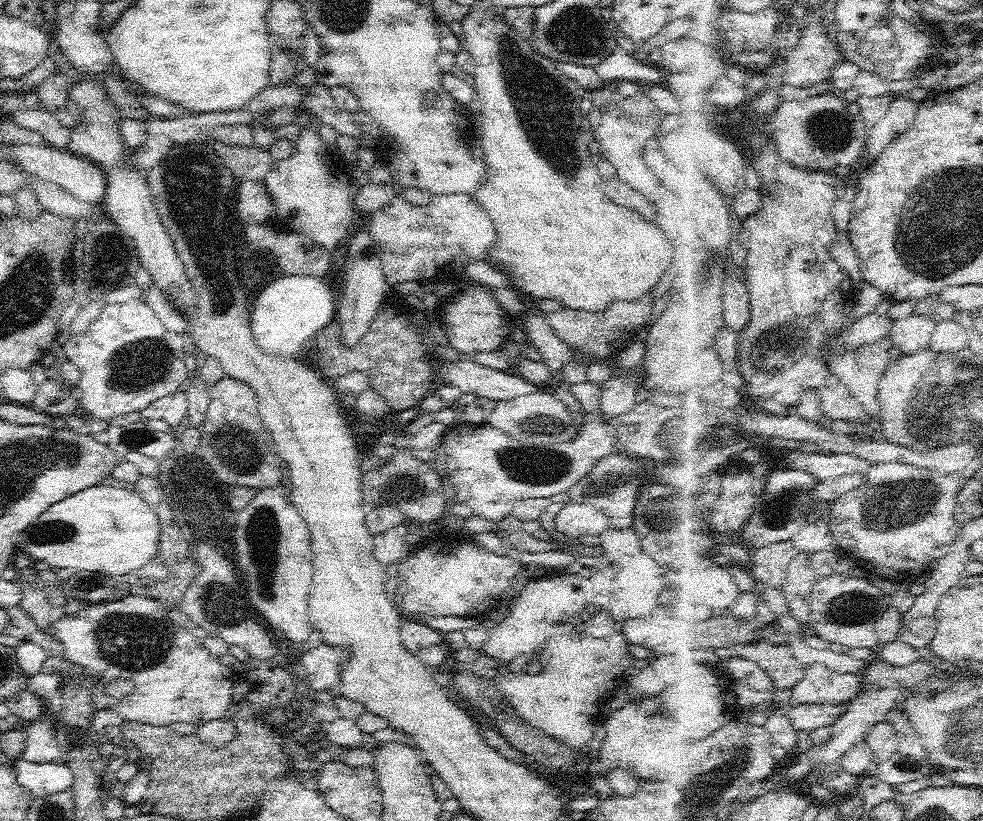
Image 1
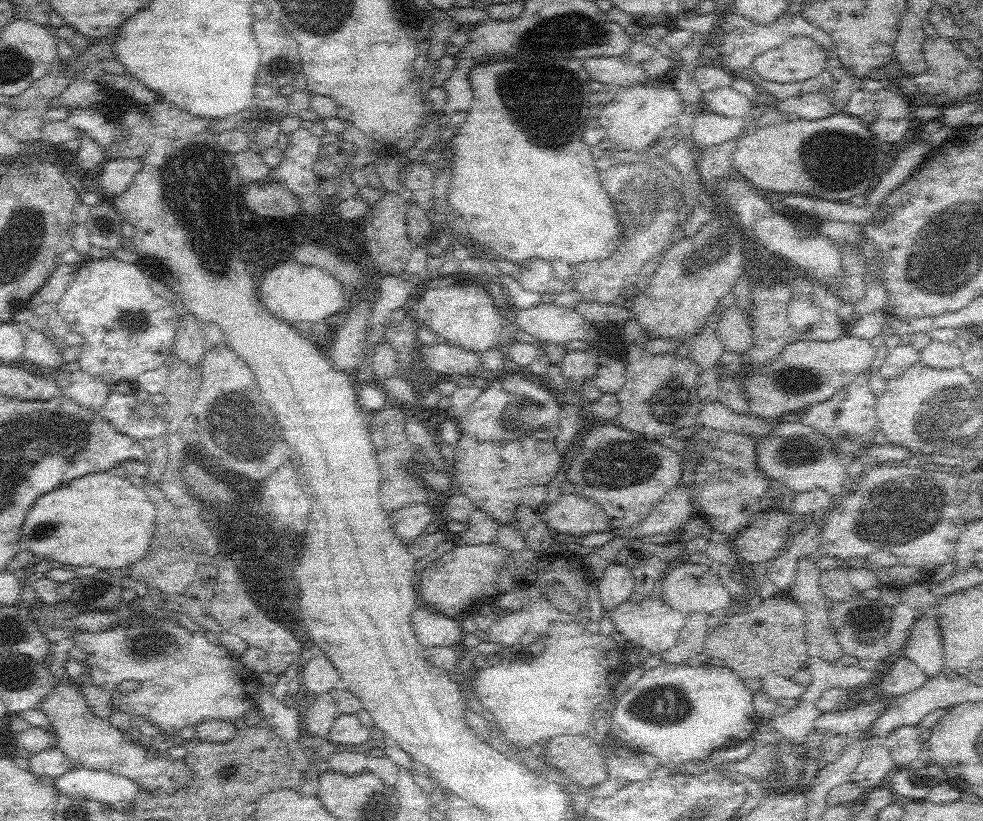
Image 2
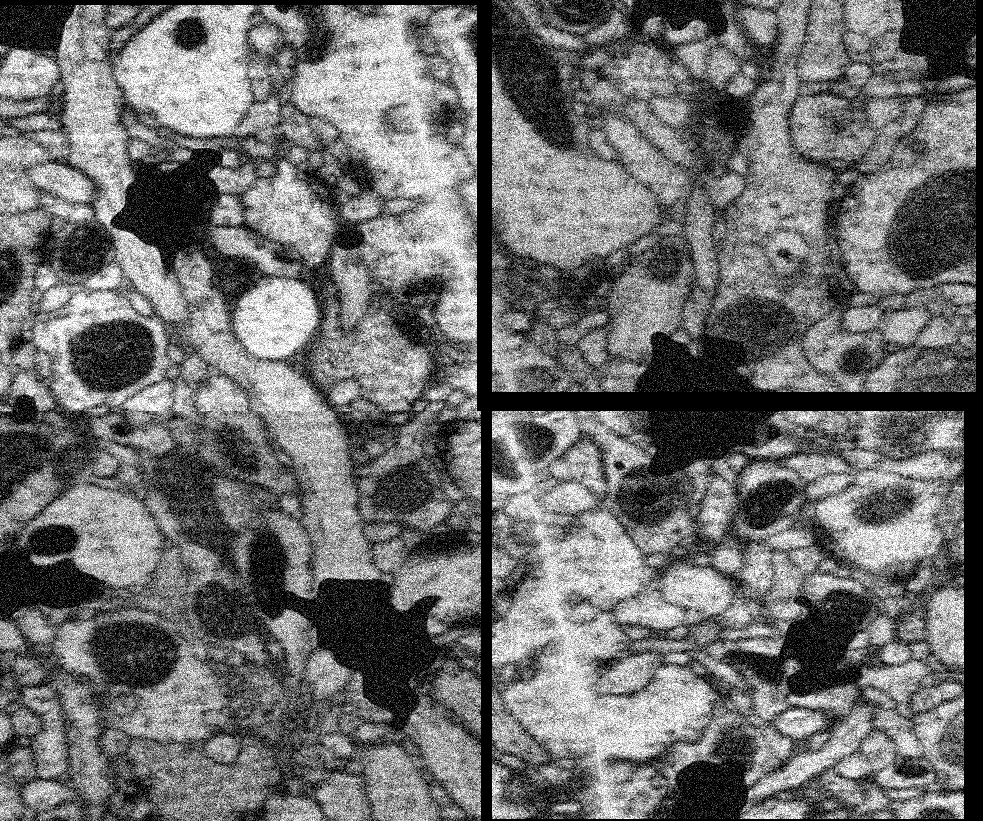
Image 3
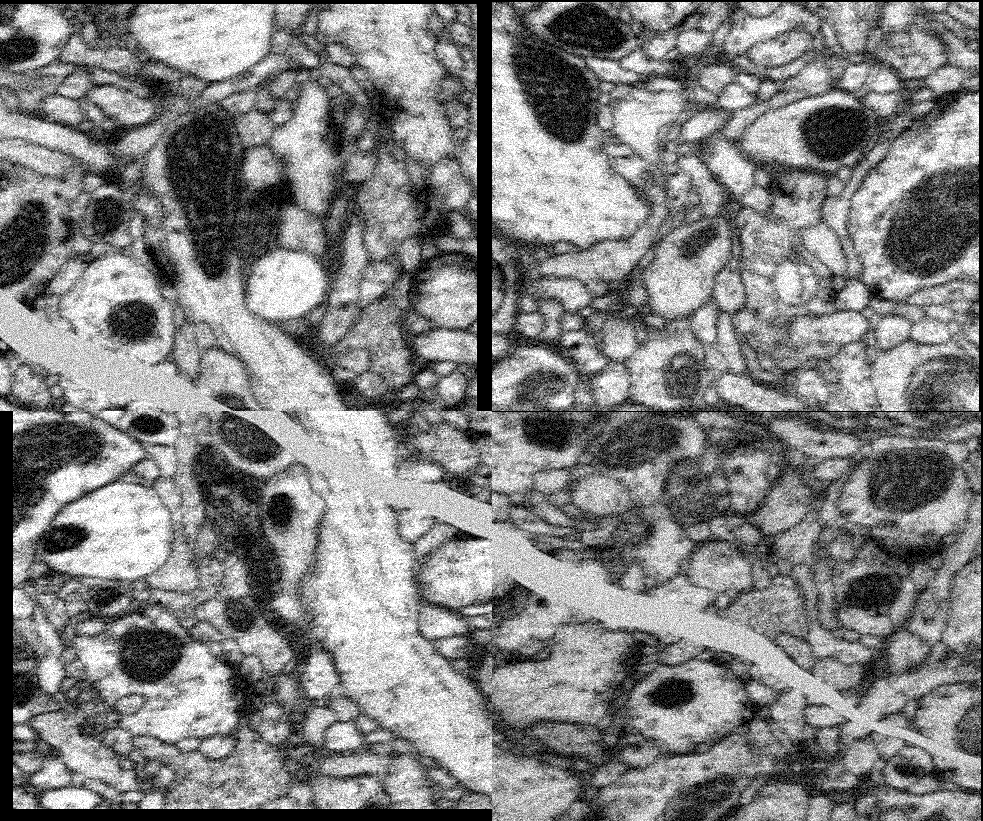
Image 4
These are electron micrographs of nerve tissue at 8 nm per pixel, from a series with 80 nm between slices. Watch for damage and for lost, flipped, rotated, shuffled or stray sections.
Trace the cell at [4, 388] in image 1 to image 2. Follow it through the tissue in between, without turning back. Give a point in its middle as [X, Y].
[6, 346]

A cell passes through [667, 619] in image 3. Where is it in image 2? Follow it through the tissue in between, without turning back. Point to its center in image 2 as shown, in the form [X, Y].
[653, 624]

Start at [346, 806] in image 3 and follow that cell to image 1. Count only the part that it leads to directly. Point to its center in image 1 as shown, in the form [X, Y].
[353, 792]

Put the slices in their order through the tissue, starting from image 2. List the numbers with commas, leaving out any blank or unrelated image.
2, 4, 1, 3

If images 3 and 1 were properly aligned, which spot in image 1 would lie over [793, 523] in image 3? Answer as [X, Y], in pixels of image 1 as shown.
[810, 524]

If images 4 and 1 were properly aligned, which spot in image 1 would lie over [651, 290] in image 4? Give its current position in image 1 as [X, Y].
[661, 347]

